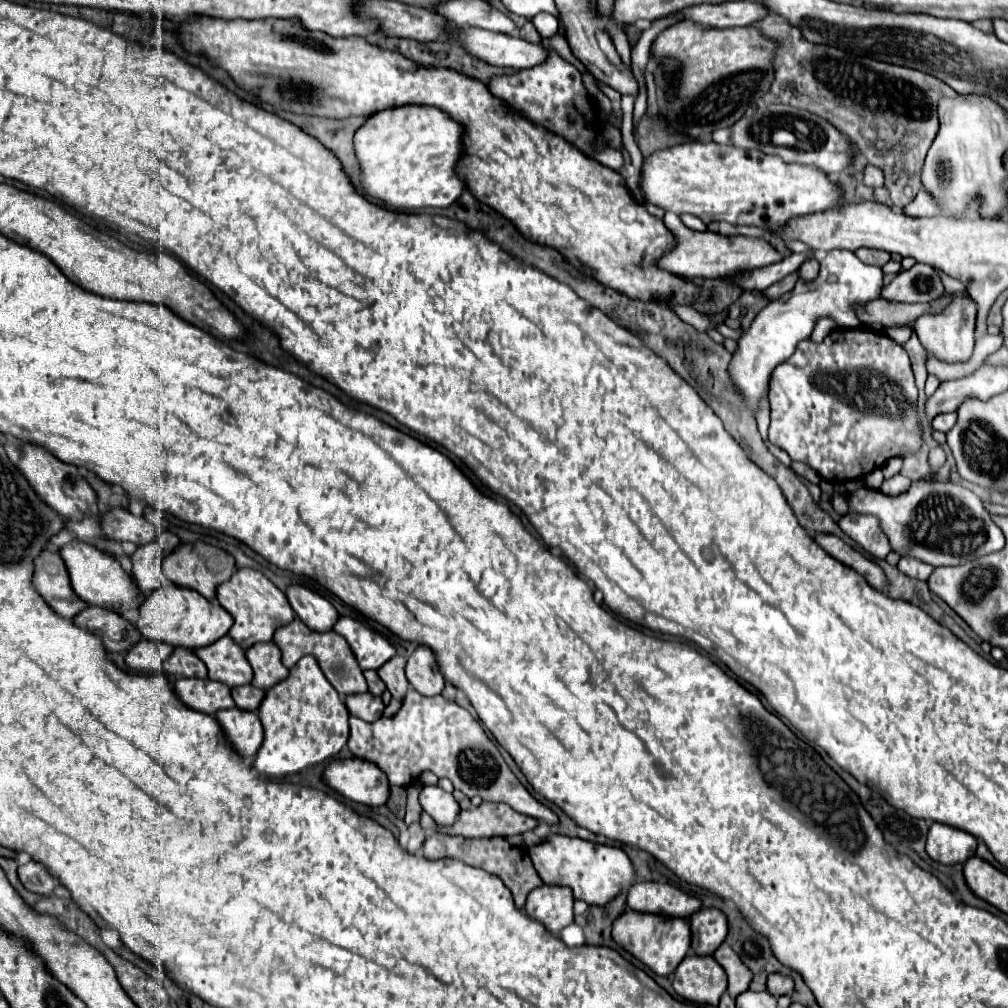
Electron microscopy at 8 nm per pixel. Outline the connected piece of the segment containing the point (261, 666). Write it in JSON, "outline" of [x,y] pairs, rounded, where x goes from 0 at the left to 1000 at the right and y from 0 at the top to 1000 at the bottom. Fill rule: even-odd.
{"outline":[[[272,637],[252,639],[244,645],[244,653],[252,665],[250,679],[254,683],[266,685],[286,671],[286,663],[278,657],[278,645]]]}

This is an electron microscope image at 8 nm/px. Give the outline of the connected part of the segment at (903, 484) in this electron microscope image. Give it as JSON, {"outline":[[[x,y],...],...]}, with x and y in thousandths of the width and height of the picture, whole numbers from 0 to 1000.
{"outline":[[[889,470],[887,474],[877,476],[877,480],[875,480],[873,486],[875,486],[879,492],[891,492],[891,490],[895,490],[897,486],[901,486],[903,480],[905,480],[903,474],[899,474],[899,472],[895,472],[895,470]]]}

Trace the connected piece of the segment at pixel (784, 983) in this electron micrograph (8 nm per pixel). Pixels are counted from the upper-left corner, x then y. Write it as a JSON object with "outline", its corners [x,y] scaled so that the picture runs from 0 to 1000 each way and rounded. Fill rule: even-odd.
{"outline":[[[764,966],[762,968],[762,984],[766,988],[770,988],[770,990],[774,990],[774,988],[786,988],[786,982],[788,982],[786,970],[776,968],[776,966]]]}

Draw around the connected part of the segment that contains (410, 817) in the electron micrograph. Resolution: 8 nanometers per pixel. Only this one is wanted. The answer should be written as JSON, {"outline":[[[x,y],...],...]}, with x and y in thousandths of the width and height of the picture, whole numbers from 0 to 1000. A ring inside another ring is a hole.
{"outline":[[[405,786],[405,800],[403,800],[401,815],[403,817],[415,815],[417,813],[417,806],[419,806],[419,800],[415,798],[415,786]]]}

